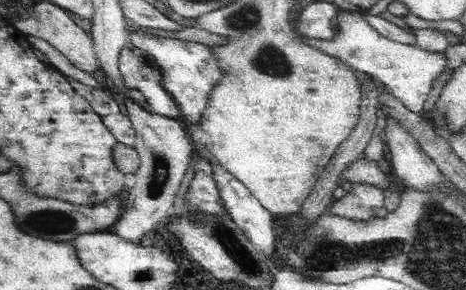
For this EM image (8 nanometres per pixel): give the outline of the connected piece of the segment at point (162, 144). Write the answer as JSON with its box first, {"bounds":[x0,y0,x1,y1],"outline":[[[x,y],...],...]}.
{"bounds":[110,100,196,242],"outline":[[[125,100],[128,119],[133,125],[134,137],[130,144],[140,158],[139,168],[133,173],[136,176],[135,185],[123,195],[122,207],[125,209],[122,217],[110,227],[118,236],[140,242],[166,216],[173,216],[174,199],[178,187],[184,177],[190,157],[196,154],[191,143],[185,136],[184,126],[178,120],[170,120],[161,115],[146,113],[139,105]]]}

